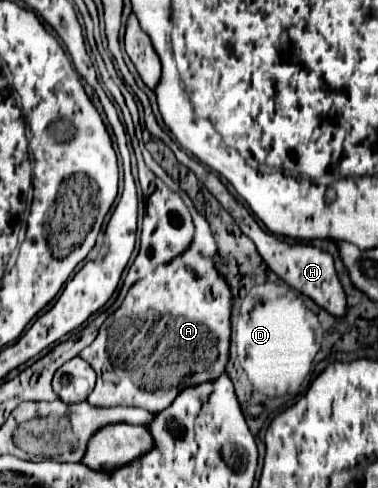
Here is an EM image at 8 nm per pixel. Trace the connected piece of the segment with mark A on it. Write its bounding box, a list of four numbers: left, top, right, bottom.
[79,200,233,414]

